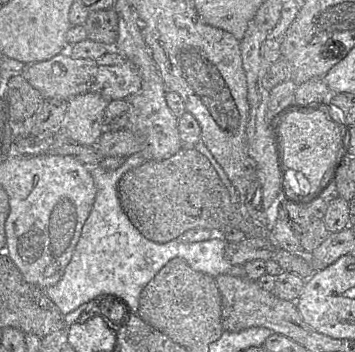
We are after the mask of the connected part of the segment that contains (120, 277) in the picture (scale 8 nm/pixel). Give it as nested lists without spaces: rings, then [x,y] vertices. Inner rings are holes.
[[[132,154],[124,158],[121,165],[114,170],[106,170],[100,164],[95,167],[88,167],[96,187],[96,196],[92,209],[83,224],[81,234],[75,245],[72,256],[66,265],[60,280],[50,287],[45,288],[47,296],[58,307],[64,316],[77,309],[86,302],[94,303],[96,299],[113,299],[116,303],[111,304],[111,308],[116,313],[119,309],[115,306],[120,304],[131,304],[132,313],[137,314],[139,295],[143,287],[156,275],[156,273],[171,259],[182,258],[190,268],[195,271],[203,272],[212,277],[221,274],[244,277],[245,270],[241,265],[233,265],[225,258],[225,248],[227,242],[217,234],[208,240],[185,243],[178,239],[173,239],[165,243],[156,243],[145,238],[130,222],[124,213],[117,195],[117,184],[121,177],[129,170],[139,166],[144,160],[143,156]]]

